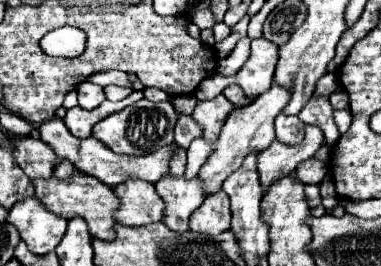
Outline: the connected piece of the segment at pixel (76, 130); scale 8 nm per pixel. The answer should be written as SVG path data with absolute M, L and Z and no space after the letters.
M135 90L135 92L133 92L131 96L127 96L125 100L119 100L119 102L109 102L109 100L105 100L105 102L99 104L95 110L85 110L85 108L81 108L81 106L75 106L75 108L69 108L69 110L67 110L67 116L63 118L63 122L67 124L67 128L69 128L69 132L71 132L73 136L77 136L77 138L89 138L89 136L91 136L91 128L93 128L99 120L103 120L105 116L109 116L109 114L113 114L113 112L123 110L125 106L135 104L135 102L141 100L141 98L143 98L143 92Z

